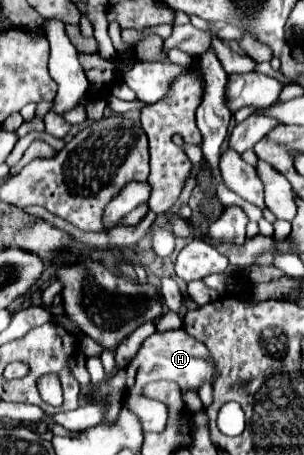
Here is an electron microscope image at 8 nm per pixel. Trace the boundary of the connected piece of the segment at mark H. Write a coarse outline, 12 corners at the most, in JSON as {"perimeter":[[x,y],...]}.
{"perimeter":[[183,329],[153,333],[127,365],[127,403],[144,434],[167,423],[149,381],[197,389],[213,381],[203,343]]}

